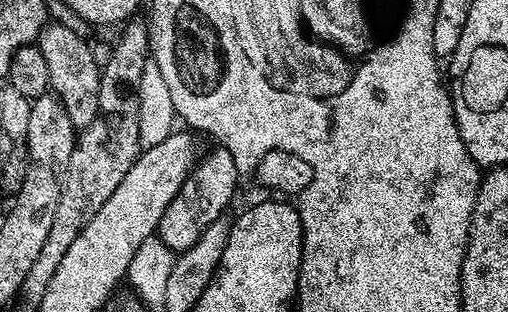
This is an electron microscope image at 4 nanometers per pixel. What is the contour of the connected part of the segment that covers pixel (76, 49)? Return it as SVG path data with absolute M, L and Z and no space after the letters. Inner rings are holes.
M55 22L47 23L36 43L44 54L44 62L48 62L49 91L58 97L75 129L87 128L99 114L102 82L100 60L94 57L94 52L85 39L77 37L67 26Z

